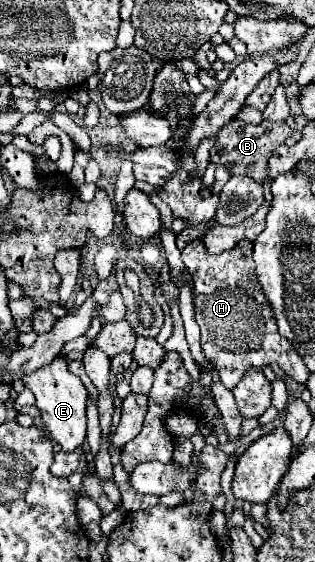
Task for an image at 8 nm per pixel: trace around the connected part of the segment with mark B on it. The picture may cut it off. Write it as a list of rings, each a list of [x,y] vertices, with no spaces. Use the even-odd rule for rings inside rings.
[[[231,120],[227,126],[221,128],[221,132],[217,134],[217,142],[211,148],[211,162],[215,164],[235,164],[233,166],[233,174],[243,174],[249,176],[255,182],[261,182],[261,186],[269,184],[271,178],[267,174],[267,162],[271,158],[271,154],[275,152],[275,148],[279,148],[287,138],[291,136],[291,128],[285,122],[269,122],[265,120],[259,126],[251,126],[245,124],[243,120]]]

